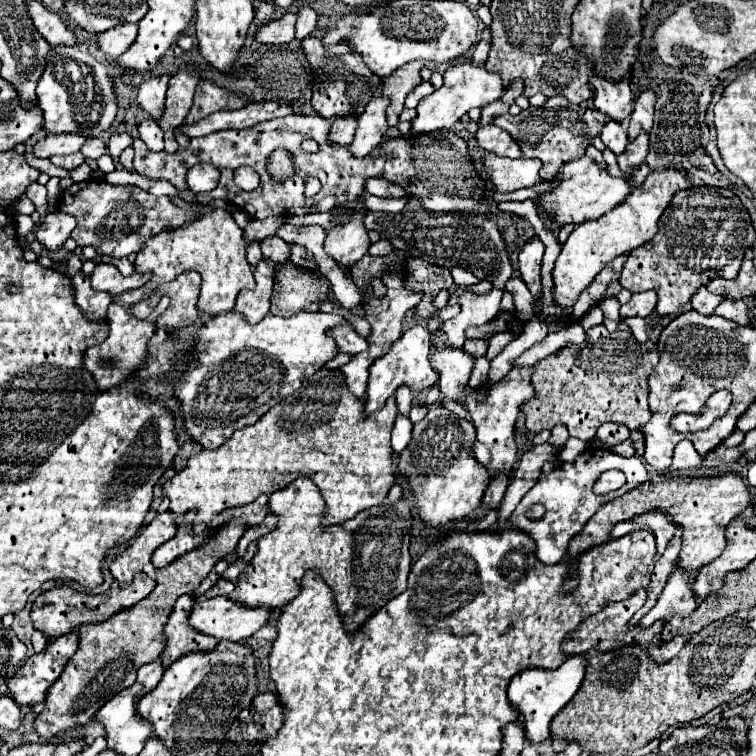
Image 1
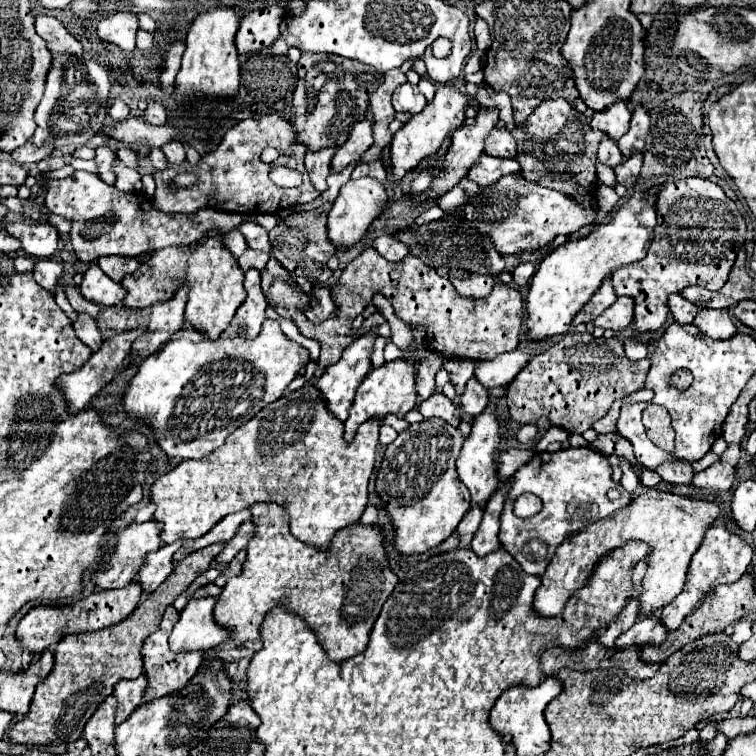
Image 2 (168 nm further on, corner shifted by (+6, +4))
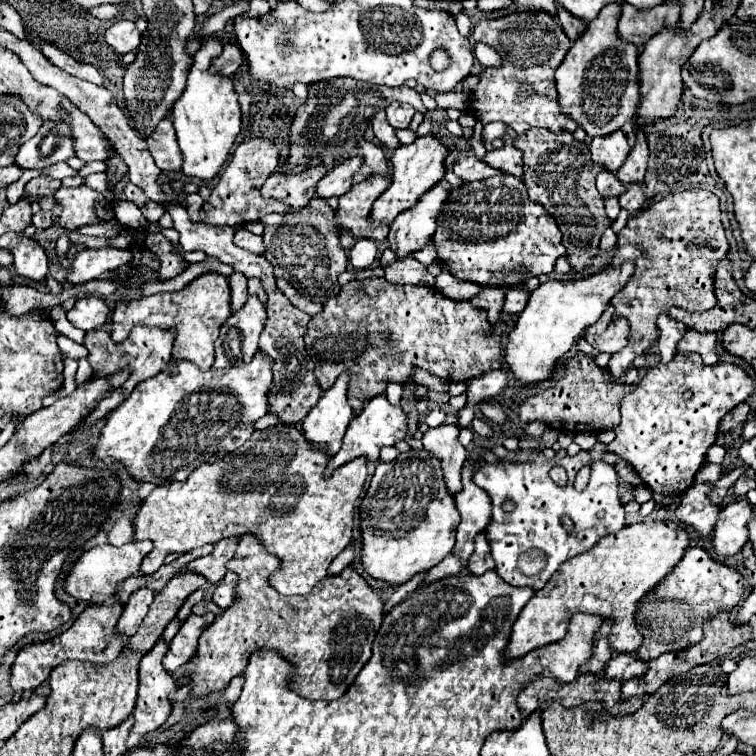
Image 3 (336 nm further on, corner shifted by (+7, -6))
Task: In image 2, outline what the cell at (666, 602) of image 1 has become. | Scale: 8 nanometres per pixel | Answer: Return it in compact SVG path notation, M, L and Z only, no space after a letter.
M658 613L642 615L640 621L636 621L628 631L624 631L616 639L616 647L628 647L628 645L646 645L646 643L660 643L668 635L666 625L662 623Z

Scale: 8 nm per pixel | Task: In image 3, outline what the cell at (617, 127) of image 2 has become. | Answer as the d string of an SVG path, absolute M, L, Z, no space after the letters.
M615 131L615 135L607 135L607 139L591 141L591 159L599 163L607 171L615 173L629 155L629 143L623 131Z

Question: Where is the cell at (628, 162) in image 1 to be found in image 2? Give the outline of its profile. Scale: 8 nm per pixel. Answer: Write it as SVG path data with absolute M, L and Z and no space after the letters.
M632 153L626 161L622 161L620 165L614 167L614 173L616 173L616 179L626 185L626 187L632 187L638 173L642 169L642 153Z

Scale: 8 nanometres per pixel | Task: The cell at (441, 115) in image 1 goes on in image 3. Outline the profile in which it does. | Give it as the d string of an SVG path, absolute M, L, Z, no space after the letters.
M433 135L427 137L419 137L415 139L411 145L401 145L395 155L391 157L393 163L393 183L391 187L373 203L371 209L371 221L373 223L381 223L381 225L391 225L393 219L411 209L423 193L427 193L431 187L435 187L437 183L441 183L445 179L445 157L447 157L449 149L443 147Z

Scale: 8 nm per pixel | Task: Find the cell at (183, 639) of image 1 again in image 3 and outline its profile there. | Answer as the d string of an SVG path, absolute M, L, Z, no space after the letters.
M157 641L157 645L143 655L139 665L139 695L135 703L135 725L131 731L137 735L147 735L155 729L159 729L169 713L171 713L171 701L169 693L179 689L179 683L163 669L163 655L167 653L167 645Z

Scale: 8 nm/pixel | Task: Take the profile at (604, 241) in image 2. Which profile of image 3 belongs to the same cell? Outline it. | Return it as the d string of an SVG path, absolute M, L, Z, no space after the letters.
M623 263L623 267L605 267L601 273L585 279L547 281L531 293L529 303L519 315L515 327L509 331L505 345L505 361L519 387L537 385L553 377L557 363L583 335L583 331L601 317L611 297L627 283L631 271L631 263Z

